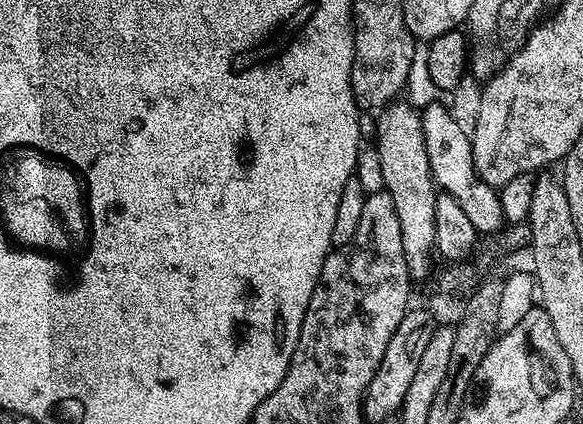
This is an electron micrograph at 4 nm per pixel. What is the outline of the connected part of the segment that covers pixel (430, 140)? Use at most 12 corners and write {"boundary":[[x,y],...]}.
{"boundary":[[440,102],[420,112],[435,185],[480,234],[501,233],[499,189]]}

